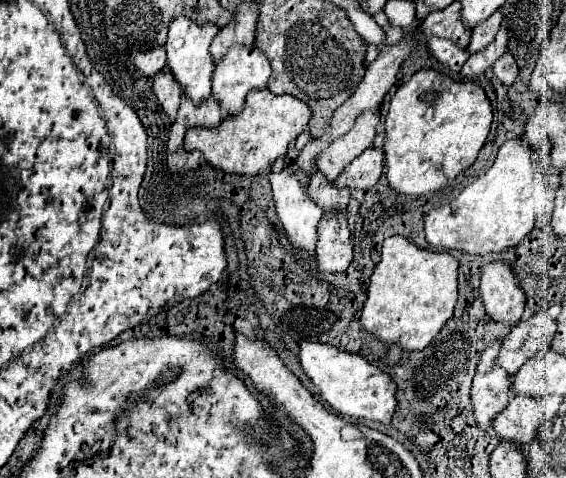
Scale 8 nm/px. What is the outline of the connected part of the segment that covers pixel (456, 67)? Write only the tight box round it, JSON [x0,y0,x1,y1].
[427,38,469,72]

